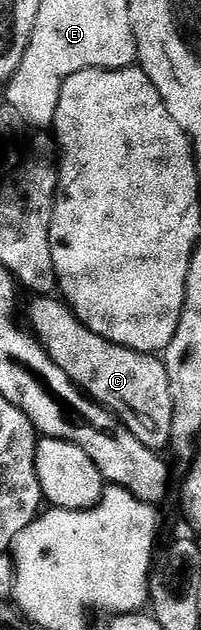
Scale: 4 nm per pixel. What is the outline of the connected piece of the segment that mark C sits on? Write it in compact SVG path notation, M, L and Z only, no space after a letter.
M39 296L34 301L27 310L30 333L38 338L57 368L61 368L91 401L112 411L145 448L166 451L173 432L173 400L169 396L169 376L165 376L162 357L154 353L142 354L97 336L58 297Z

